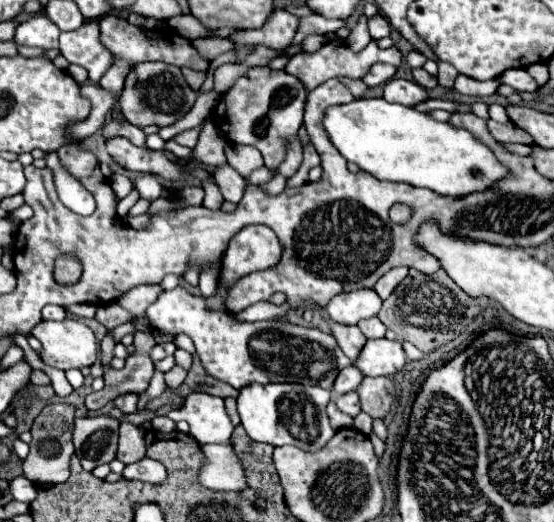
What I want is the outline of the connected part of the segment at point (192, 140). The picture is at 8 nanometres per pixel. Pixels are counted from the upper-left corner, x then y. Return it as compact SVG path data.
M200 124L200 126L196 126L196 128L190 128L190 130L184 130L184 132L180 132L180 134L178 134L174 140L176 140L178 144L182 144L182 146L194 148L194 146L196 146L196 142L198 142L200 130L202 130L202 124Z

